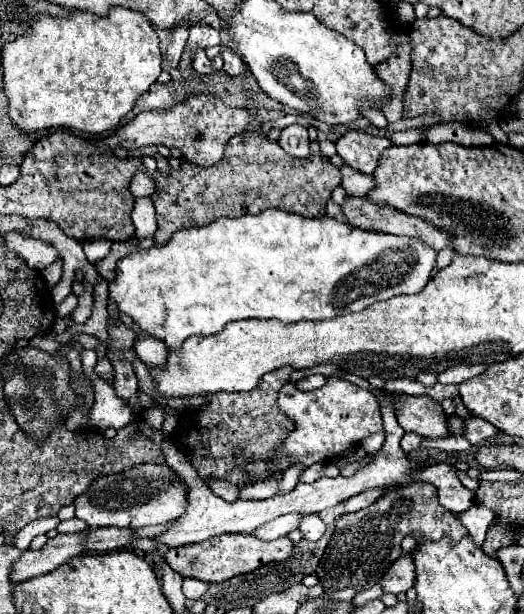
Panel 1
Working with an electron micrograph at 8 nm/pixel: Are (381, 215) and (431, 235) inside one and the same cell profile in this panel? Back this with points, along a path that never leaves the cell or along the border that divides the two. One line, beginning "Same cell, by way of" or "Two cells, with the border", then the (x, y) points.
Same cell, by way of (420, 225)

